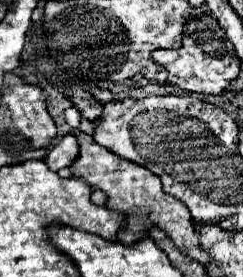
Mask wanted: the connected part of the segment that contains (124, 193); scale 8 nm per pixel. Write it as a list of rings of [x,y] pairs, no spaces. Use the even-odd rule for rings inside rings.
[[[73,129],[71,133],[77,137],[79,155],[77,155],[77,161],[71,163],[69,169],[71,169],[73,177],[85,179],[91,185],[91,189],[105,191],[105,195],[107,195],[105,205],[111,211],[119,211],[125,215],[125,219],[123,219],[125,223],[119,231],[119,241],[133,243],[135,239],[141,239],[141,235],[147,233],[149,225],[157,225],[173,239],[173,243],[179,247],[179,251],[185,253],[185,249],[189,249],[189,251],[201,249],[197,243],[197,235],[195,235],[195,227],[193,227],[189,209],[185,207],[185,203],[181,203],[179,199],[175,199],[173,195],[167,195],[163,191],[161,179],[155,173],[147,171],[145,167],[141,167],[133,161],[127,161],[127,159],[121,159],[119,155],[109,153],[109,149],[105,149],[101,145],[95,145],[91,135],[87,135],[79,129]]]

